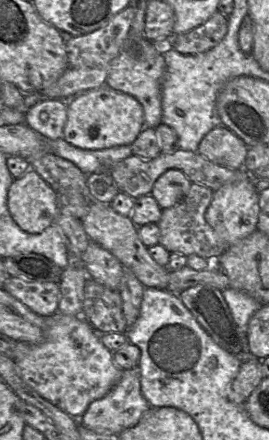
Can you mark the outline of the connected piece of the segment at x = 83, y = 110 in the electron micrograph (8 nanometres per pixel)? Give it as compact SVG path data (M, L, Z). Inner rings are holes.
M106 84L73 97L66 105L67 120L63 128L63 139L81 149L97 150L131 145L144 128L141 103L132 95Z

